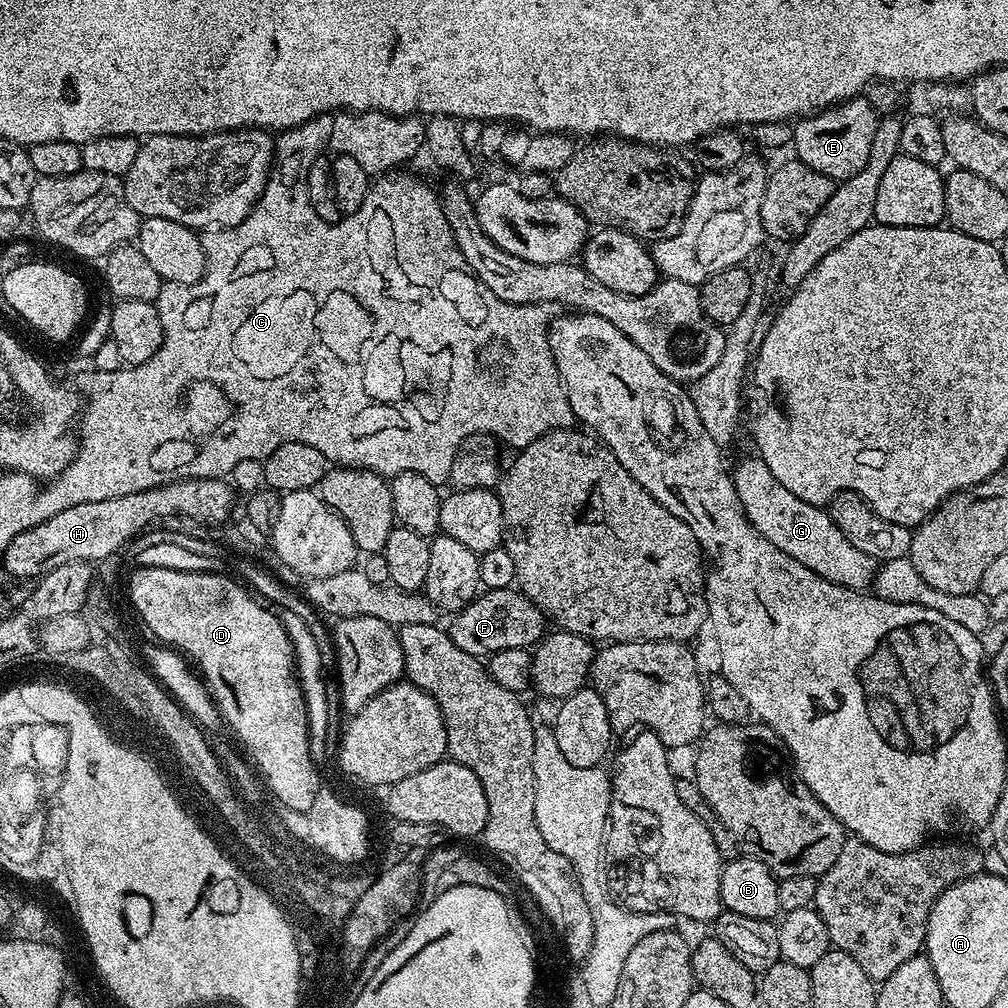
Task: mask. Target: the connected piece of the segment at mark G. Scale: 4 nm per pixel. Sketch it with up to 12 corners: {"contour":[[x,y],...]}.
{"contour":[[755,455],[730,475],[758,534],[843,588],[877,561]]}

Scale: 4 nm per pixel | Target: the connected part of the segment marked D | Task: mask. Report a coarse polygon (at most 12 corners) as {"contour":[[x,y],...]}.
{"contour":[[136,568],[277,801],[322,788],[282,622],[219,571]]}

